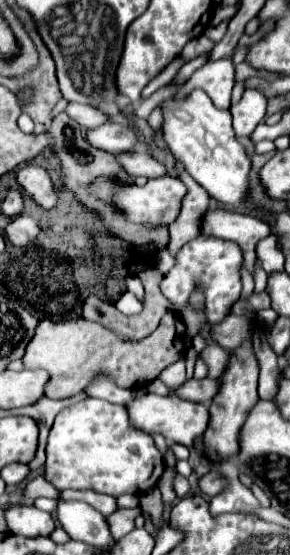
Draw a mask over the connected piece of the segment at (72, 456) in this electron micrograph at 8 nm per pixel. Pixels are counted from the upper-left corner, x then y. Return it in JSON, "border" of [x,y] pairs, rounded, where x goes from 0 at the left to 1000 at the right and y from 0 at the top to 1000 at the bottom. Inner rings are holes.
{"border":[[[303,717],[221,735],[172,775],[159,800],[152,861],[200,883],[324,883],[379,894],[490,894],[524,883],[566,850],[566,825],[517,782],[441,764],[428,732]]]}

